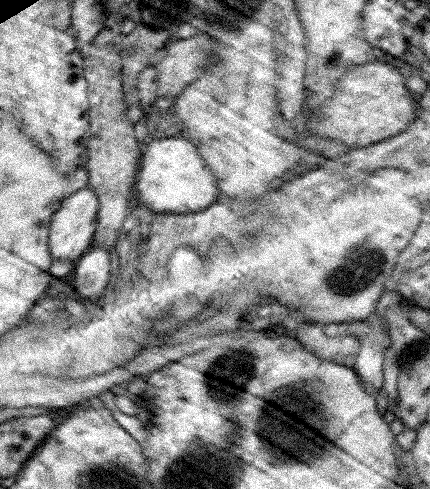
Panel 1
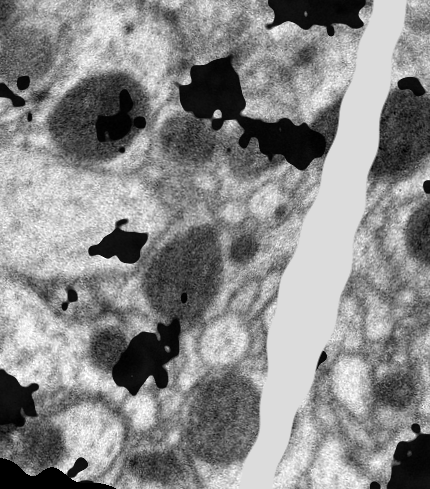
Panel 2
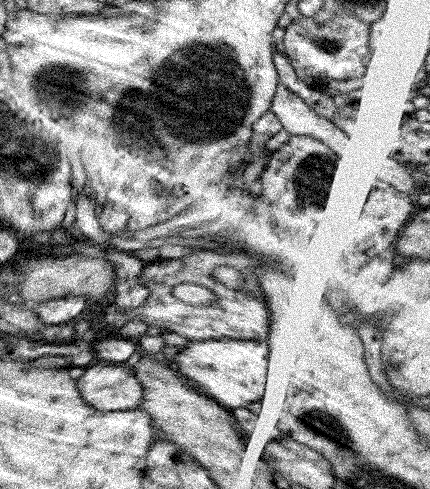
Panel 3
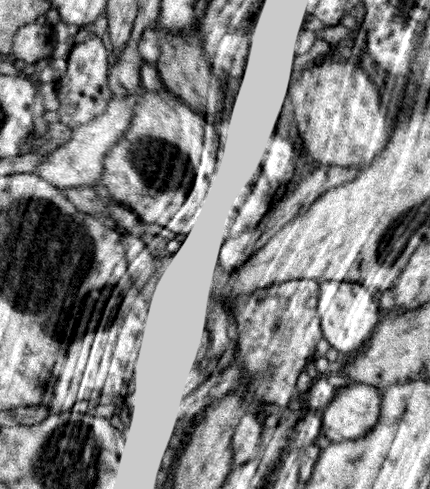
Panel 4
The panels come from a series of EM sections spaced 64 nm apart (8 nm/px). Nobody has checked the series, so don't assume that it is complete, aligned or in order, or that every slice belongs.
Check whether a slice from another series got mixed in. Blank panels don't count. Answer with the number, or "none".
2

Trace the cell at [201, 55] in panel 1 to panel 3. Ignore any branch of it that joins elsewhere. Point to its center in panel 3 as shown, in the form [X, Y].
[299, 464]

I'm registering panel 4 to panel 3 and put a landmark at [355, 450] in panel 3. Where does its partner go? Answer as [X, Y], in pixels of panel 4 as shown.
[428, 206]

